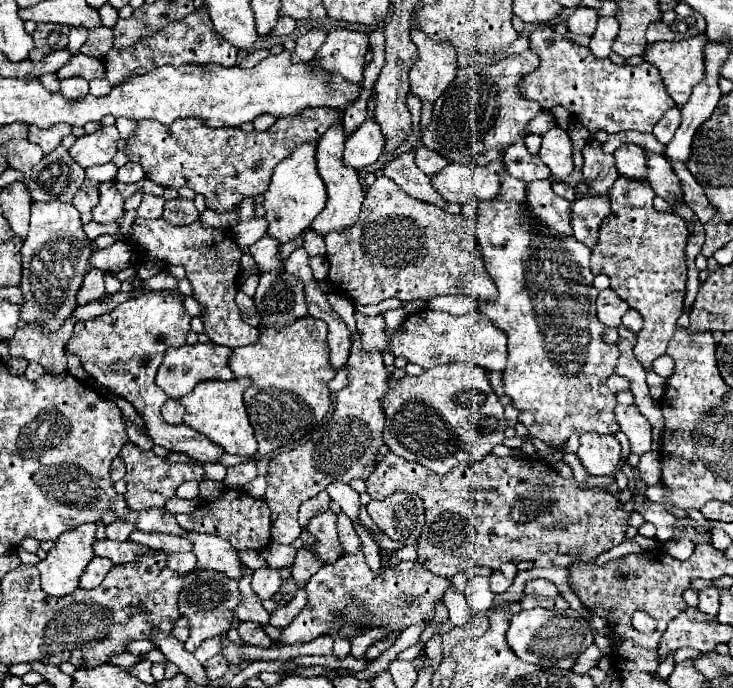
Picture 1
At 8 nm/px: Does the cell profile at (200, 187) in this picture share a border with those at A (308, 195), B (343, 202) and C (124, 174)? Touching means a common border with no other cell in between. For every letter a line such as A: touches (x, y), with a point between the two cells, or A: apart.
A: touches (283, 160)
B: touches (327, 130)
C: touches (140, 165)

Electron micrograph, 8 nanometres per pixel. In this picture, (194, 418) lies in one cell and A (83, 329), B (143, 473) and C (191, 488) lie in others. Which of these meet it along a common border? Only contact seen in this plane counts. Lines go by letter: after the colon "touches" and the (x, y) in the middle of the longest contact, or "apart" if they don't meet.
A: touches (205, 436)
B: apart
C: apart

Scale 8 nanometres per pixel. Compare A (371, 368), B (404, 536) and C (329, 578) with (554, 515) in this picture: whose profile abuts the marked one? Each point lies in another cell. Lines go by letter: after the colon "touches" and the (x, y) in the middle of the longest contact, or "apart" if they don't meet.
A: touches (372, 472)
B: touches (421, 502)
C: touches (431, 571)

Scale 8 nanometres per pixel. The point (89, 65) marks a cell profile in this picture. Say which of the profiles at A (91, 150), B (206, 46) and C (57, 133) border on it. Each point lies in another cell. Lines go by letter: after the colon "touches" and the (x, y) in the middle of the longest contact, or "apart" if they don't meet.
A: apart
B: touches (105, 68)
C: apart

